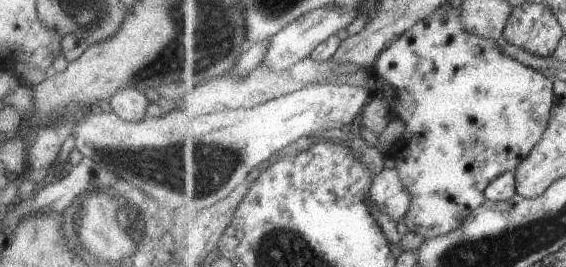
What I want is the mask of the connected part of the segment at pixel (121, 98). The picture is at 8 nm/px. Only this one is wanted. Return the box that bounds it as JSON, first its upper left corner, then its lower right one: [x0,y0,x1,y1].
[109,88,152,122]

